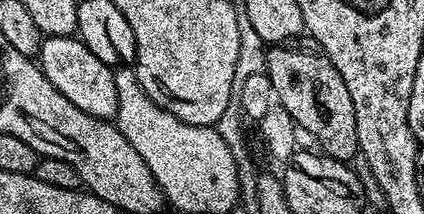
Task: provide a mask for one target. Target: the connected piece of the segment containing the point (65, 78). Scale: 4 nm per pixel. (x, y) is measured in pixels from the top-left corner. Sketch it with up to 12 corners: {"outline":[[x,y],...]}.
{"outline":[[44,37],[43,74],[81,112],[117,112],[115,70],[78,37]]}

